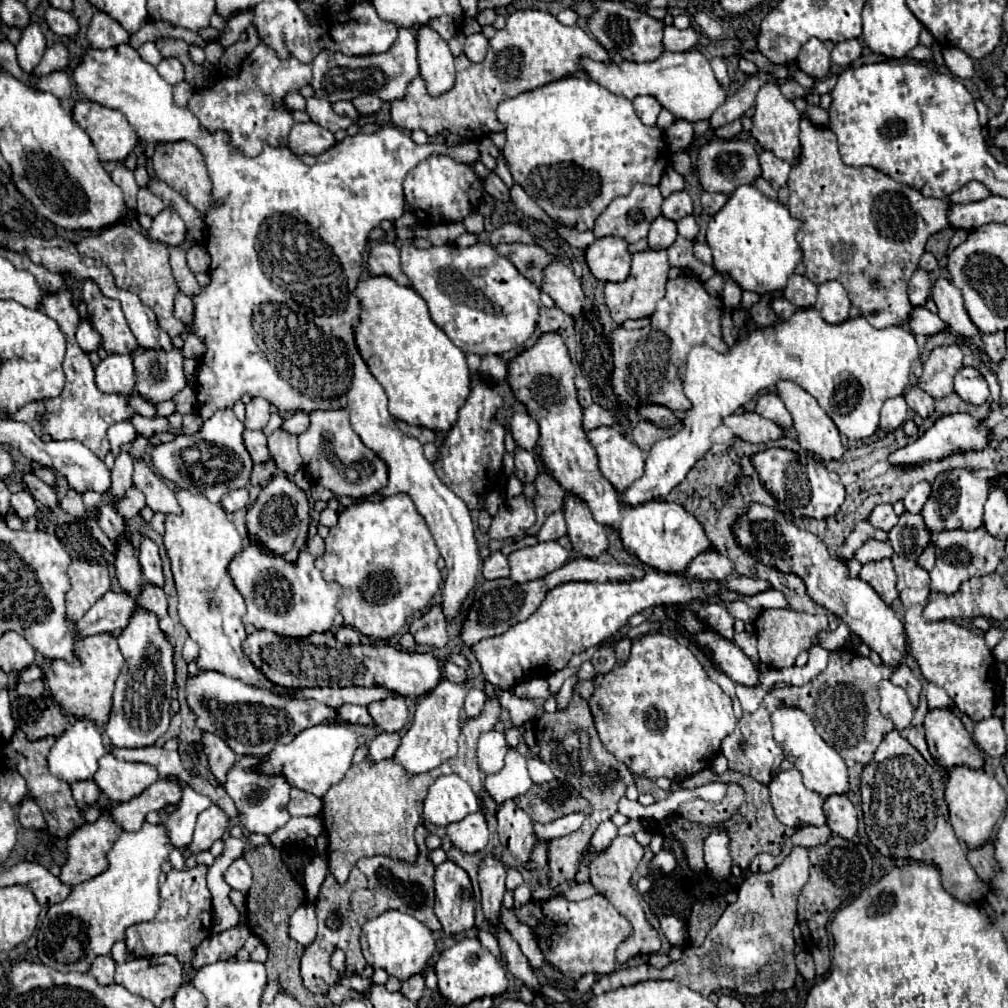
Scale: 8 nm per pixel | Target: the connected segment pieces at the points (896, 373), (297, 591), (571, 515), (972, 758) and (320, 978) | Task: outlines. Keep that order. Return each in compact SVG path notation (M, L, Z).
M809 306L797 310L789 320L777 320L775 326L749 326L747 334L737 340L735 346L731 346L727 352L717 352L717 350L707 350L709 346L695 346L691 348L687 356L687 368L685 368L685 380L683 380L683 392L691 400L691 408L685 412L681 420L681 430L671 436L655 442L655 446L649 450L647 468L645 474L635 480L625 492L619 494L621 504L625 506L639 506L649 500L659 500L665 498L675 486L679 486L691 468L709 452L711 448L711 432L721 424L725 414L733 414L739 410L743 404L759 396L761 392L769 390L771 386L777 384L777 380L793 380L797 386L805 388L819 406L827 412L827 416L835 422L839 432L847 436L849 440L863 440L869 438L877 426L879 426L879 410L885 400L901 396L905 386L909 384L909 374L911 374L911 364L919 356L917 342L909 330L903 326L889 326L885 330L873 328L863 316L857 318L847 318L841 324L829 324L821 318L821 314Z
M253 540L229 562L227 572L247 604L243 624L253 624L257 630L271 630L291 638L303 638L311 632L327 632L333 626L341 588L337 582L329 582L321 576L321 570L315 566L315 556L307 546L301 548L295 562L289 562Z
M575 494L565 496L565 522L567 522L567 536L571 538L571 544L577 552L583 556L597 558L601 556L609 542L607 534L601 524L595 522L589 506Z
M929 710L925 718L925 734L929 752L939 766L983 768L985 754L973 744L971 734L951 710Z
M419 824L415 830L415 842L419 846L419 856L413 866L407 862L397 862L389 856L361 858L353 866L345 884L337 884L335 876L331 872L327 872L327 876L321 884L321 890L317 894L317 902L315 902L315 912L319 918L319 932L317 932L315 942L309 948L305 948L305 954L301 958L301 978L303 978L303 984L307 990L311 990L313 994L325 994L339 980L339 974L329 966L329 956L335 948L341 948L347 956L347 974L363 974L367 962L361 954L359 932L367 918L379 916L381 912L395 908L399 912L407 912L407 914L415 916L433 932L441 930L441 924L439 924L437 916L433 914L435 866L429 858L431 850L425 846L427 834L429 834L427 828L423 824Z

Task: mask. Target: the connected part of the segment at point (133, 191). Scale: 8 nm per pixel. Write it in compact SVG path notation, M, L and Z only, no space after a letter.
M121 164L121 166L117 166L117 168L111 172L111 178L113 178L115 184L121 186L121 190L123 190L123 194L125 194L125 204L127 204L127 208L133 210L133 208L135 208L137 190L139 190L139 186L137 186L137 182L135 182L133 170L129 170L127 166Z

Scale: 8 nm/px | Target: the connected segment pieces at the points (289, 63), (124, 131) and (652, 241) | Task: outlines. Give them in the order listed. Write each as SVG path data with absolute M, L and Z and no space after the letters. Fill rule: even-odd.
M259 44L251 52L251 56L243 60L237 76L219 76L213 88L195 92L187 106L207 130L225 130L233 146L237 146L247 156L257 156L263 144L287 146L287 136L295 120L291 112L285 108L283 96L307 86L309 82L311 66L301 64L297 58L279 60L269 46Z
M83 98L73 106L71 116L91 138L101 162L123 162L139 142L125 116L103 104Z
M663 216L653 220L647 236L651 250L665 250L675 242L675 238L677 238L677 226L673 220L667 220Z

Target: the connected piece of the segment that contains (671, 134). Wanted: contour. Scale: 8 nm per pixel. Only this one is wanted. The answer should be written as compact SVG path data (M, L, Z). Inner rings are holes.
M675 120L665 130L665 138L667 138L671 152L685 152L689 144L693 142L693 124L687 120Z

